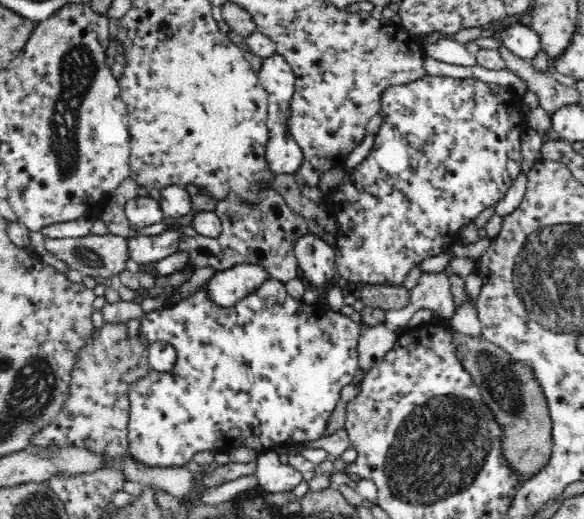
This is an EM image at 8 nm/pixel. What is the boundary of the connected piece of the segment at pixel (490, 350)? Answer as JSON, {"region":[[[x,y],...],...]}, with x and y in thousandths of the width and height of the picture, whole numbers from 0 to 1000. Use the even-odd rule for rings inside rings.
{"region":[[[772,630],[781,690],[795,715],[805,721],[827,771],[844,792],[860,823],[858,867],[872,896],[892,911],[892,923],[904,927],[921,911],[942,884],[945,873],[945,815],[940,784],[926,742],[920,736],[911,707],[887,697],[856,667],[829,653],[824,645],[798,645]]]}

